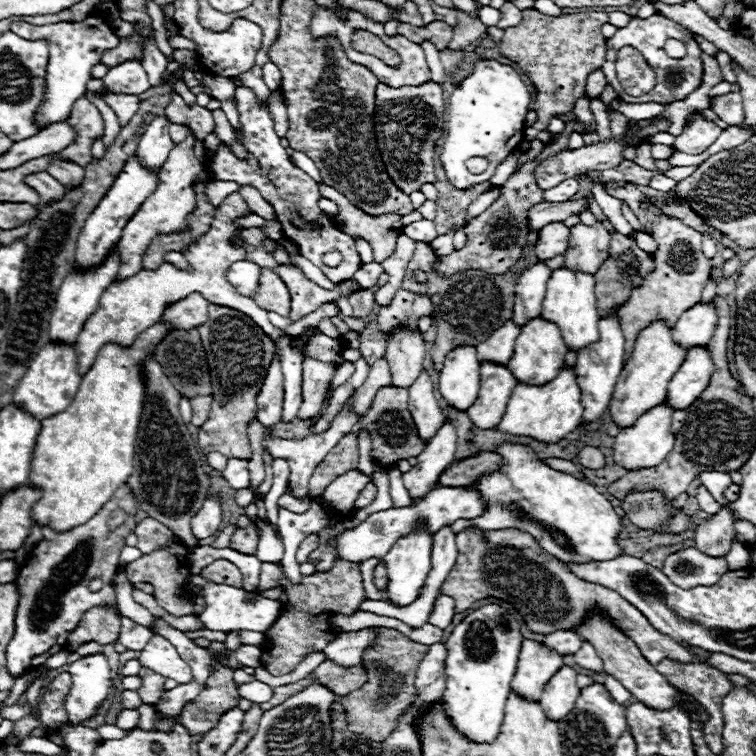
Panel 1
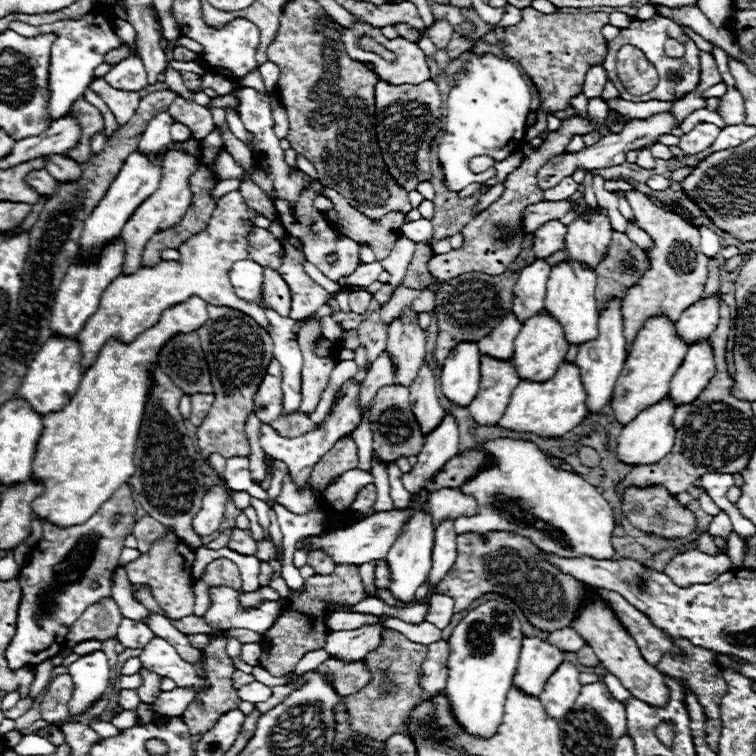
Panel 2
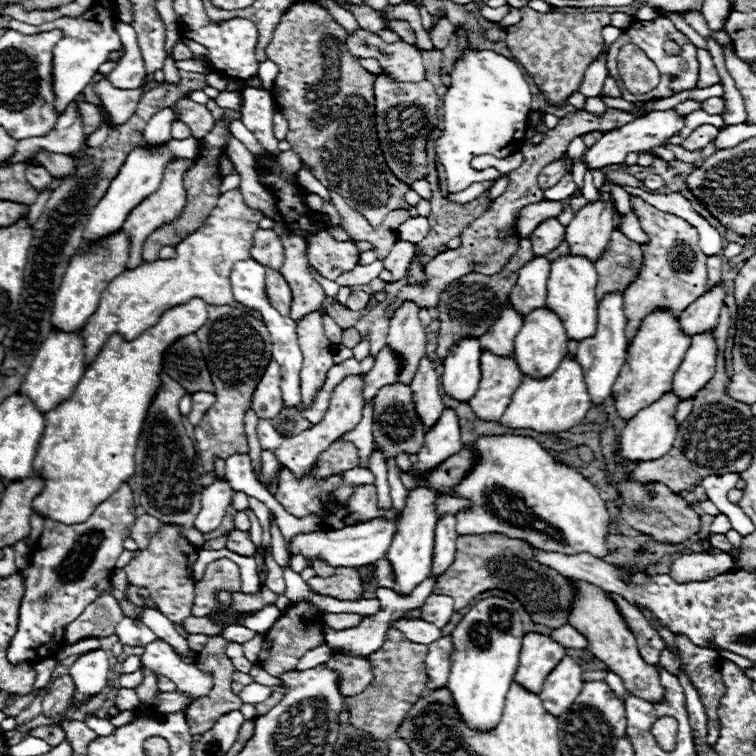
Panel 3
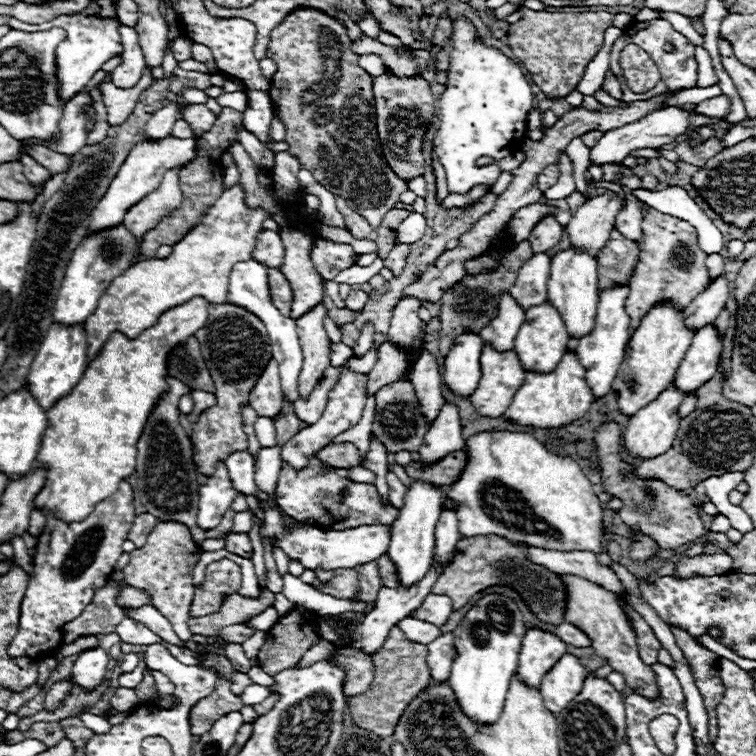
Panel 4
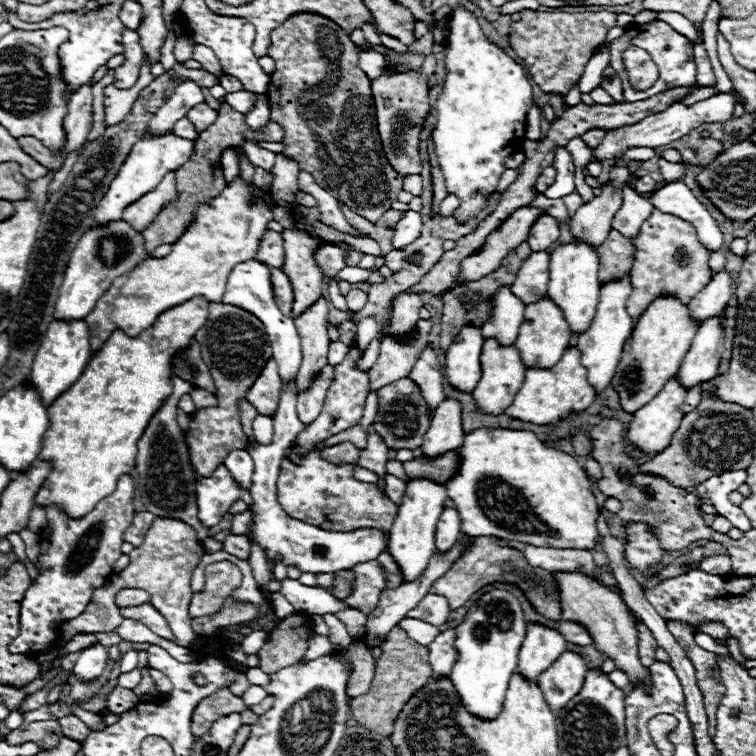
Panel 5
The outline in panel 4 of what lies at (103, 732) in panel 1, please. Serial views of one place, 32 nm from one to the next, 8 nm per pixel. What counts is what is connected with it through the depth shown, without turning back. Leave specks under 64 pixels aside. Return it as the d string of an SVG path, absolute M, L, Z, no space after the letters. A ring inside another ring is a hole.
M82 712L80 714L80 720L96 734L102 734L106 730L110 730L110 724L102 718L102 716L96 716L96 714L90 714L90 712Z

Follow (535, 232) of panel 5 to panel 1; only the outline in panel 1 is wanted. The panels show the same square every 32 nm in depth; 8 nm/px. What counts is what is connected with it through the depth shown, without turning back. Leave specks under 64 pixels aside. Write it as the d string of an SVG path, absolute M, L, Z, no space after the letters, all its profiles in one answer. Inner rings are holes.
M550 222L548 226L542 226L534 248L536 256L540 260L548 260L548 258L554 258L556 254L566 252L568 236L570 236L570 230L562 222Z

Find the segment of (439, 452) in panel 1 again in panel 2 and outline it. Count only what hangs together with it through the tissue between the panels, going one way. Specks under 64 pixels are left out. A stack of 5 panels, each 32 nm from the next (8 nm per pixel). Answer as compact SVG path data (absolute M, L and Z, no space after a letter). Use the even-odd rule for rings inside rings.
M446 412L436 430L428 434L426 444L418 454L418 464L412 466L410 472L402 474L402 482L410 494L426 488L434 472L440 470L440 466L444 466L452 456L456 456L460 448L458 440L460 438L458 438L456 418Z

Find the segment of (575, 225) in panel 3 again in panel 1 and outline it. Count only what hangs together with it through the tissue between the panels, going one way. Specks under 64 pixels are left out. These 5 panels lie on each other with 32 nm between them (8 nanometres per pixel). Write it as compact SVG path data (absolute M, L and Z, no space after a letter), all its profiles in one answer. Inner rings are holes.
M596 220L594 226L586 226L580 222L570 228L564 264L572 270L584 270L594 274L600 262L604 262L604 258L608 256L608 244L610 232L604 228L600 220Z

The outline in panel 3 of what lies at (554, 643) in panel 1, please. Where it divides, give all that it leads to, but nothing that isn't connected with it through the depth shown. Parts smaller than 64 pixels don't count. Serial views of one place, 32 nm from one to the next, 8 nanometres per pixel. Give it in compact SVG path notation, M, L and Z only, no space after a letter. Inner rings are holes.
M564 624L560 628L556 628L552 632L552 638L556 638L556 642L560 642L566 648L586 648L588 640L570 624Z

